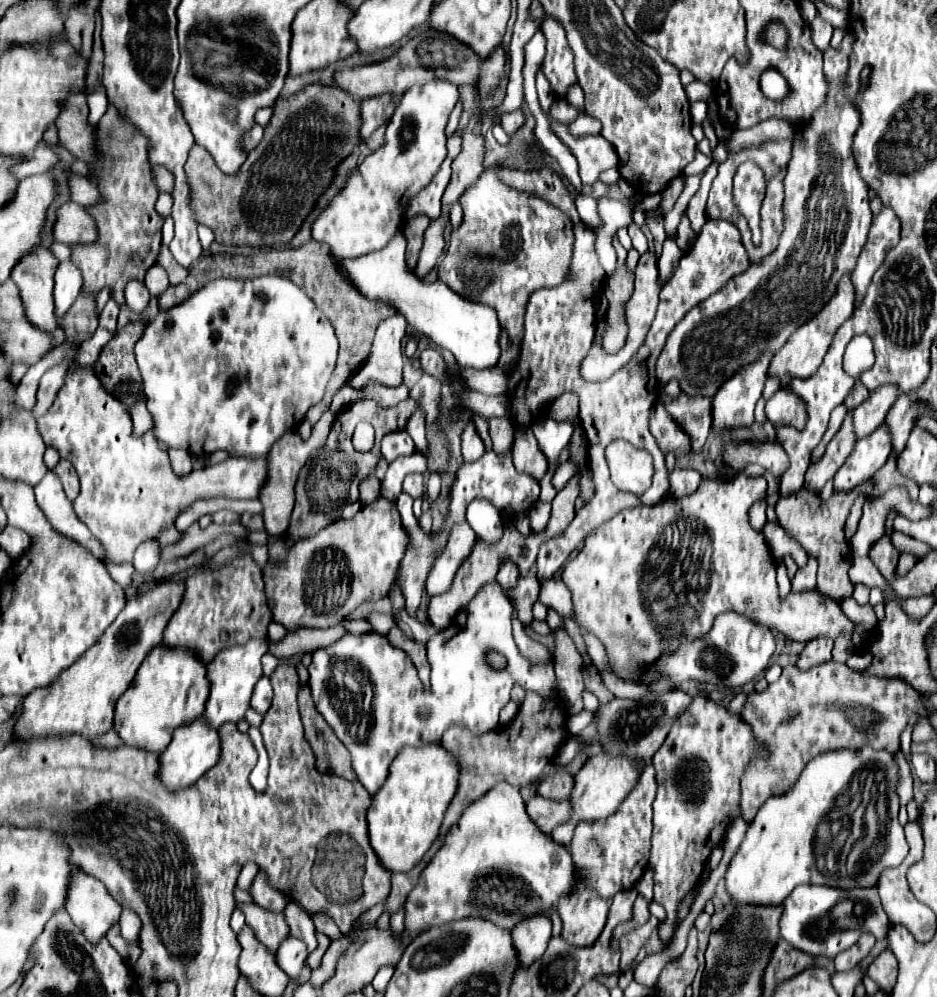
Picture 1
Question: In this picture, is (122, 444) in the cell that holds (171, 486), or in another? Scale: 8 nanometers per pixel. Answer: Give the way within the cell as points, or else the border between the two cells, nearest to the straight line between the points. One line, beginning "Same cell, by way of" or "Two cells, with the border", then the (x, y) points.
Same cell, by way of (137, 473)

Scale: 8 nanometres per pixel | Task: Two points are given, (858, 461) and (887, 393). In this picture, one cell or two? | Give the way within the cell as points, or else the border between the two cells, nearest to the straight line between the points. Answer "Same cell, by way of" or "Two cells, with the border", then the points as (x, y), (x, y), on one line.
Two cells, with the border (859, 440), (866, 438), (868, 435), (871, 435), (874, 431), (878, 430), (878, 427), (882, 426), (882, 423), (885, 423)

